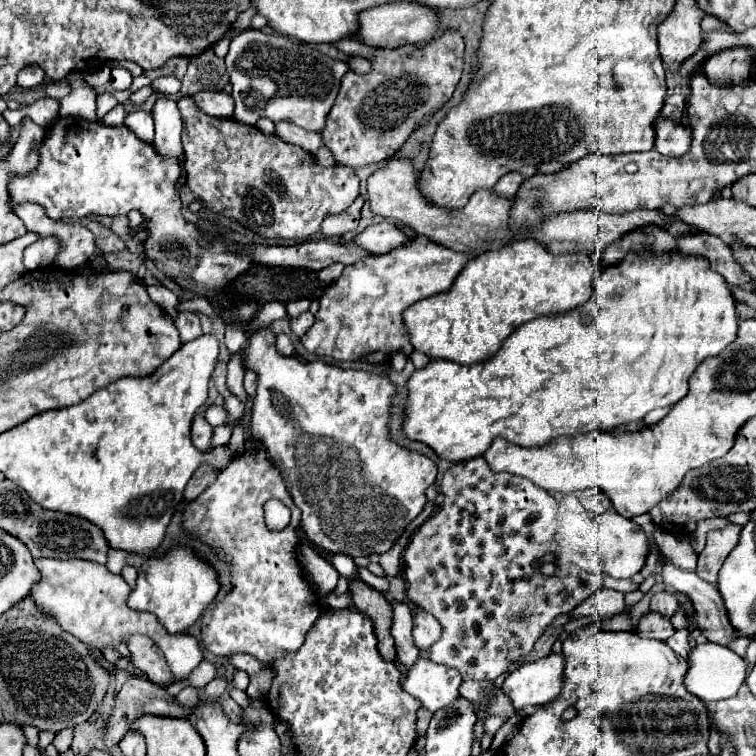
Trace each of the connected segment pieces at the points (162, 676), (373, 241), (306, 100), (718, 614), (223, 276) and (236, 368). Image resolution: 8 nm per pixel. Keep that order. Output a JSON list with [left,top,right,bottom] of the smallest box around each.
[[128,634,176,688],[350,222,408,254],[226,30,348,132],[662,562,740,646],[10,118,250,298],[226,352,246,402]]

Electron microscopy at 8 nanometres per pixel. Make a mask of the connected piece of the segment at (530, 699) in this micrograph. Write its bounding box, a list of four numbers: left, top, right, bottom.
[502,654,562,710]

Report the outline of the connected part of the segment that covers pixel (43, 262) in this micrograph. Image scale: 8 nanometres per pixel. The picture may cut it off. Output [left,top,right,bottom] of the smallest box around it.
[24,236,62,270]

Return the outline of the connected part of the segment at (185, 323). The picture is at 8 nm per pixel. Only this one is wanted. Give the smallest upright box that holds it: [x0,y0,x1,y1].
[174,312,202,344]

